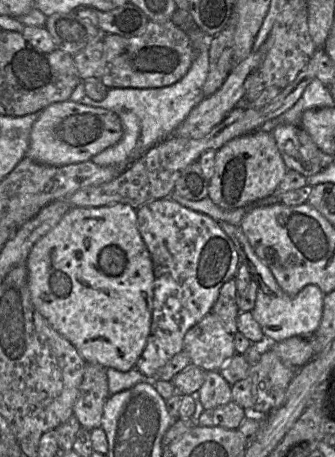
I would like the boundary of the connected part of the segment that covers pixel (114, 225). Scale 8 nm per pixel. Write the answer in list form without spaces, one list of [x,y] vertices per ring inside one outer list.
[[[117,203],[72,207],[30,250],[25,265],[36,310],[66,338],[86,363],[128,372],[142,354],[151,328],[154,272],[150,253],[137,229],[136,209]]]

